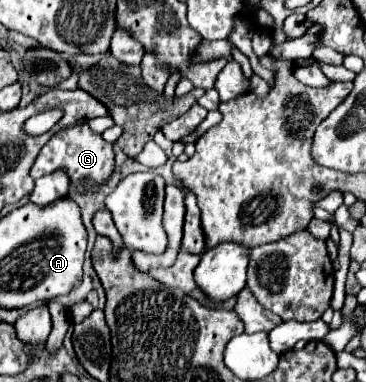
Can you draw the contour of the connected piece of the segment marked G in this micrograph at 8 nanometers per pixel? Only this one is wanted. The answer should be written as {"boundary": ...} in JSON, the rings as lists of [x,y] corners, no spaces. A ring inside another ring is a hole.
{"boundary":[[[79,122],[75,126],[69,126],[67,130],[57,132],[41,150],[39,158],[35,160],[33,168],[31,168],[31,178],[41,178],[47,174],[53,174],[57,170],[65,170],[69,176],[71,184],[77,184],[77,190],[81,190],[81,184],[85,180],[91,180],[93,186],[101,186],[105,184],[111,174],[115,172],[115,152],[113,152],[113,144],[105,142],[99,134],[95,134],[89,128],[89,122]]]}

